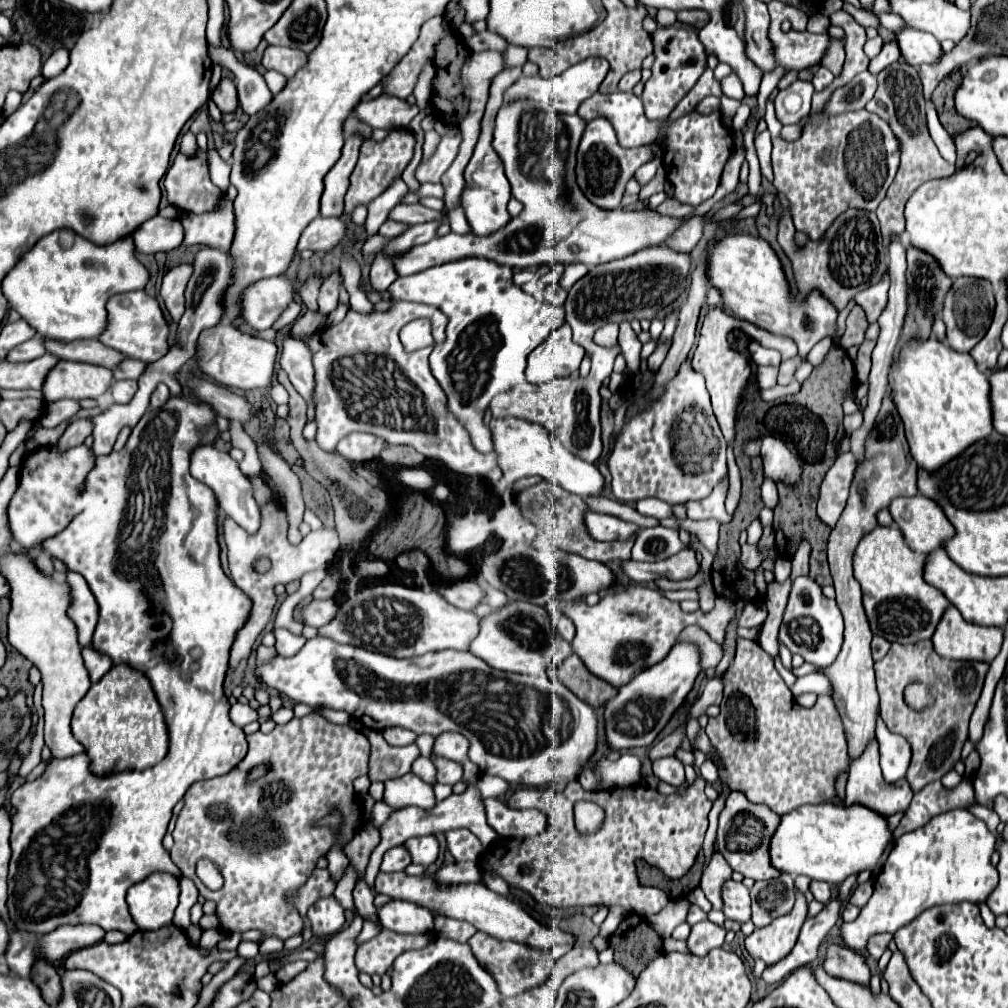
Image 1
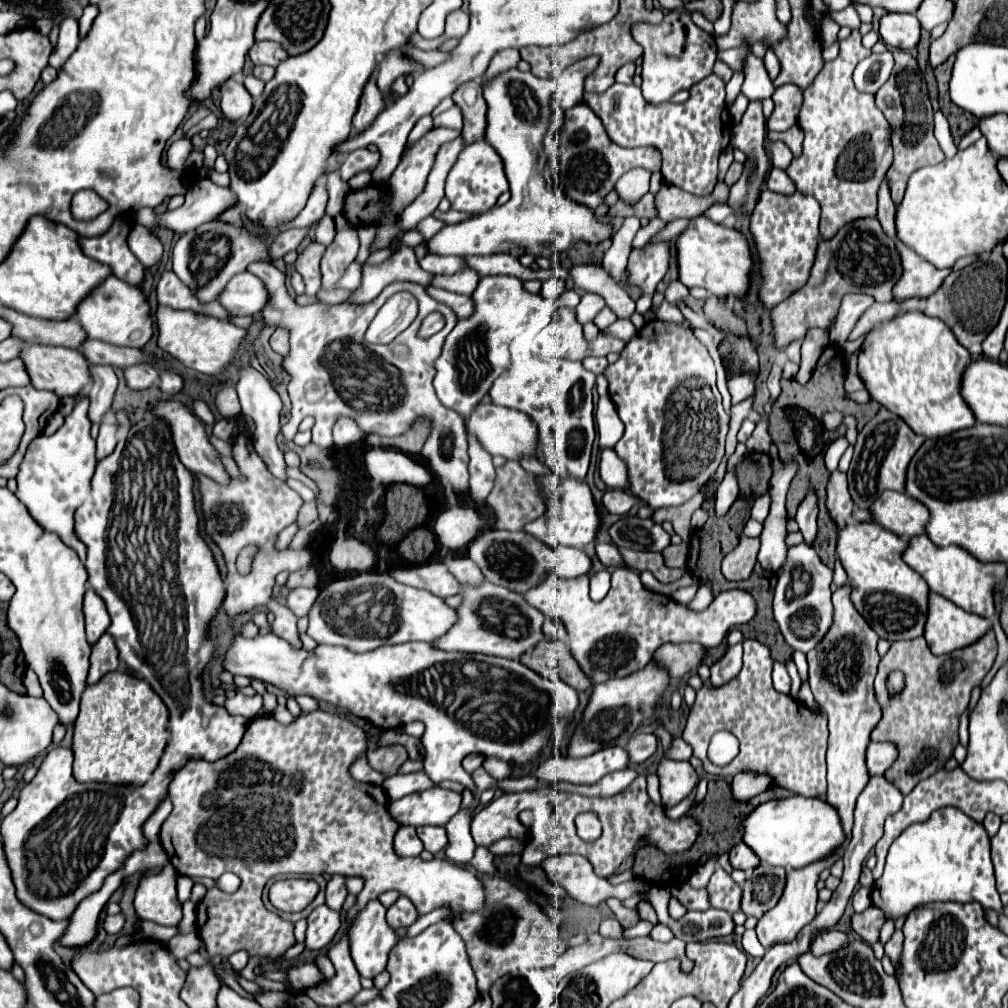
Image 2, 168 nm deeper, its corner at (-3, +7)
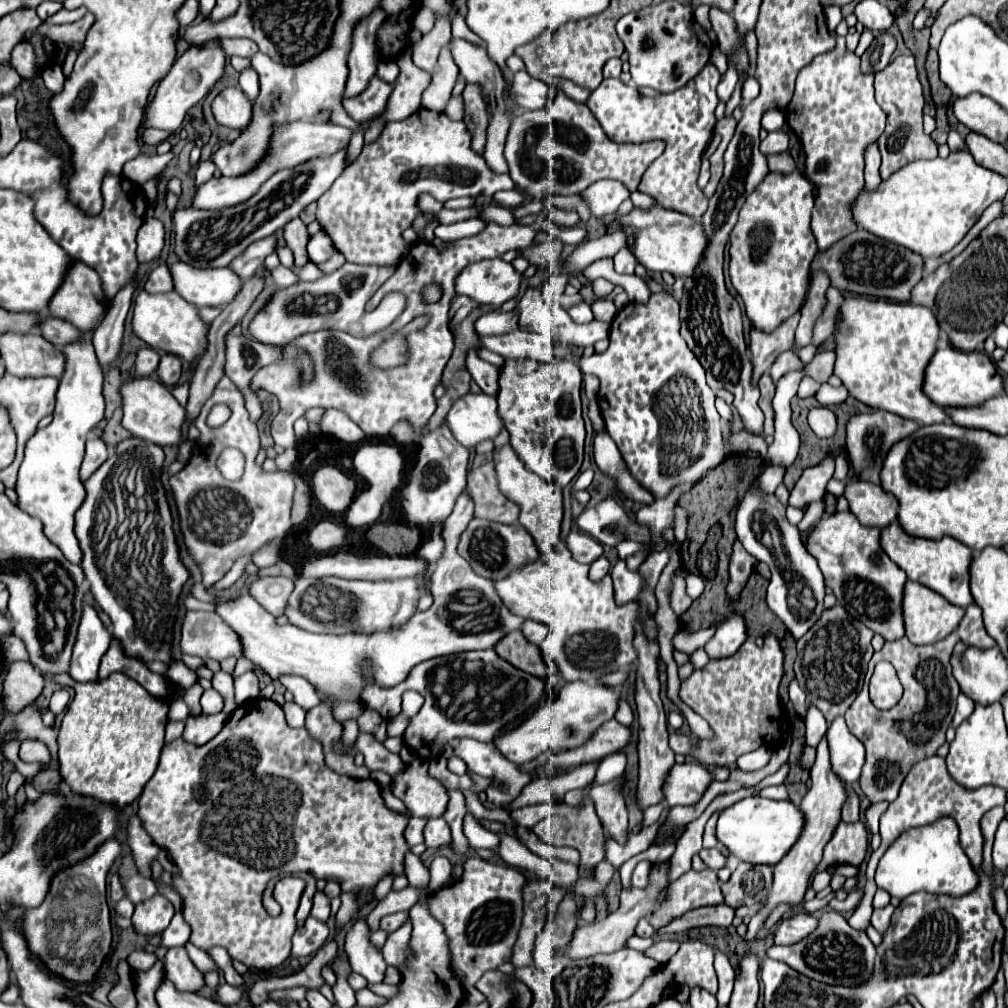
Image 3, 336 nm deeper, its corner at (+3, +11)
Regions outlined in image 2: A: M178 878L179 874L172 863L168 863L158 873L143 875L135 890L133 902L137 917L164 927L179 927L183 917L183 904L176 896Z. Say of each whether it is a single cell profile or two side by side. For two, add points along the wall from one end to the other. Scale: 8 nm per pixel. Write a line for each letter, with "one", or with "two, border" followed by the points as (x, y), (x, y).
A: one

